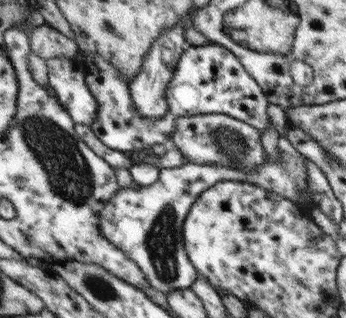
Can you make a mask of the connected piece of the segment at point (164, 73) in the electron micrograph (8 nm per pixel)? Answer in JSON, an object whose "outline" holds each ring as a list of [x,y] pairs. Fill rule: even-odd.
{"outline":[[[177,23],[177,25],[173,25],[171,29],[167,29],[165,33],[159,35],[159,39],[154,42],[154,46],[151,47],[150,51],[147,51],[146,59],[143,59],[142,71],[139,71],[139,74],[135,75],[135,79],[129,83],[131,99],[133,99],[138,113],[143,115],[145,119],[155,121],[155,119],[165,117],[167,111],[169,111],[169,104],[167,104],[167,98],[165,98],[167,87],[169,87],[169,81],[175,75],[181,53],[190,46],[184,36],[185,27],[181,23]]]}

